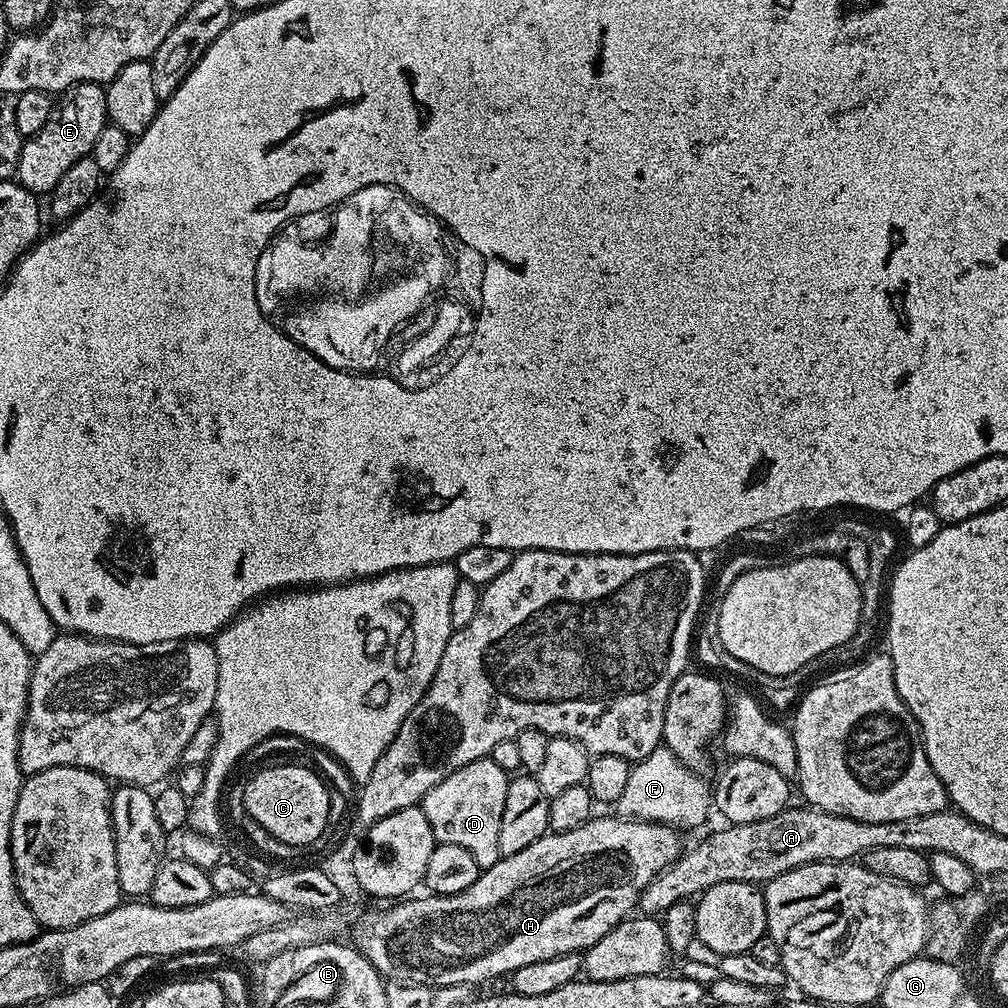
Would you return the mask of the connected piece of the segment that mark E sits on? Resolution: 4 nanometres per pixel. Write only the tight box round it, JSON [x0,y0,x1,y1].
[15,84,107,194]

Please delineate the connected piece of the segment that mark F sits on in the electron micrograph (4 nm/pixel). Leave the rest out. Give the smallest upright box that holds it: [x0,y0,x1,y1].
[614,746,714,829]

